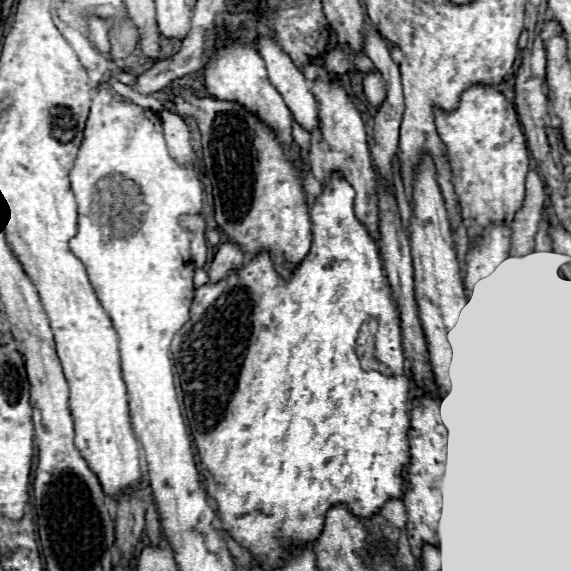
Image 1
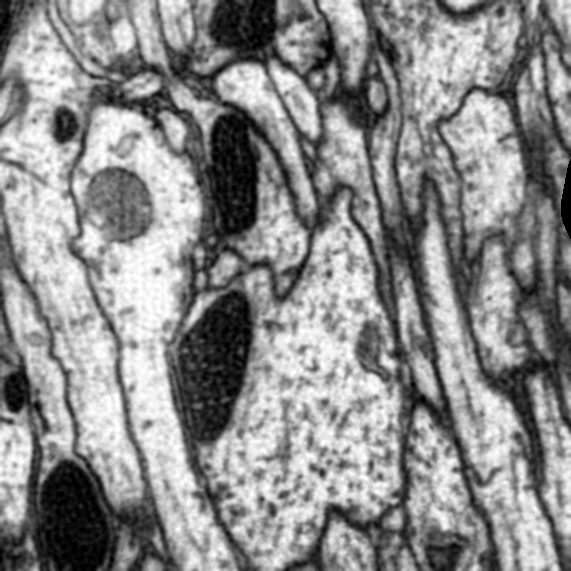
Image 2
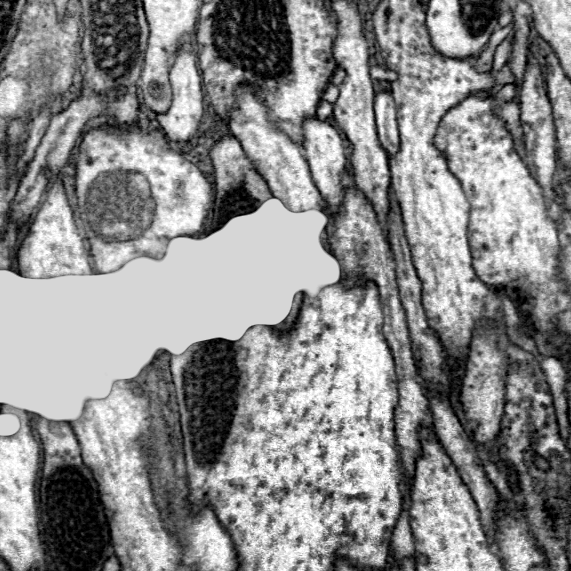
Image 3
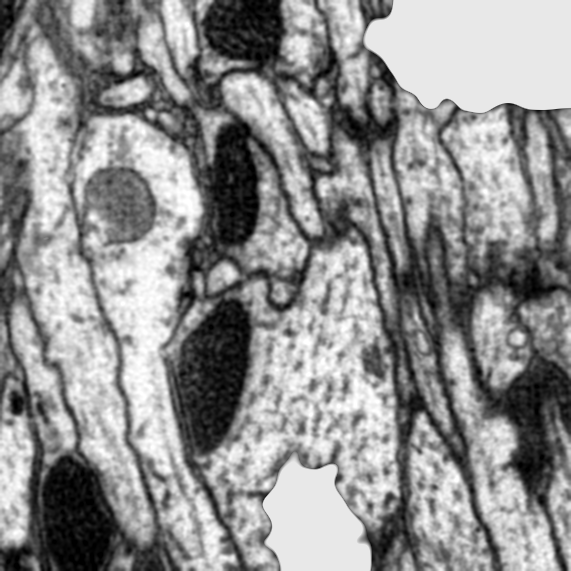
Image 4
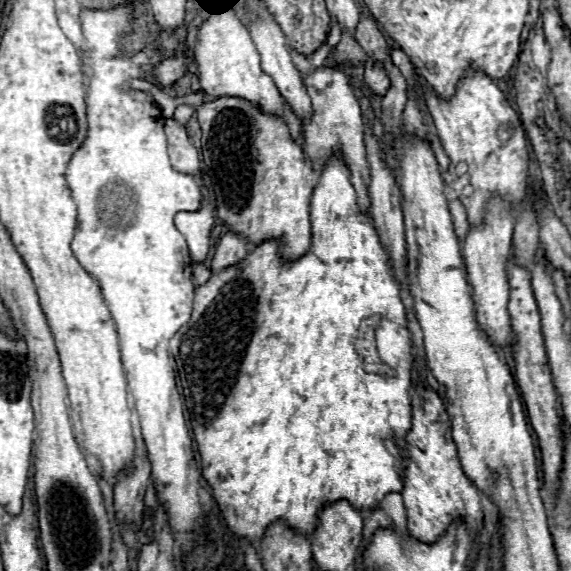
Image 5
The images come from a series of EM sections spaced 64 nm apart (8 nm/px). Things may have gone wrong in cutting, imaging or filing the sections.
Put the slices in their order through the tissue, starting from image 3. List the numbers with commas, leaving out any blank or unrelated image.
3, 4, 2, 1, 5

